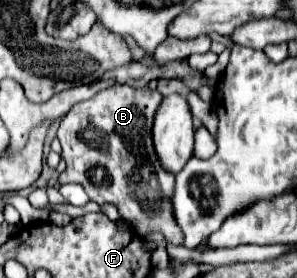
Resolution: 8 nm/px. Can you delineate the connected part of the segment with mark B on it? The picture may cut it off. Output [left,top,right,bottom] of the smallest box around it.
[58,85,184,245]

